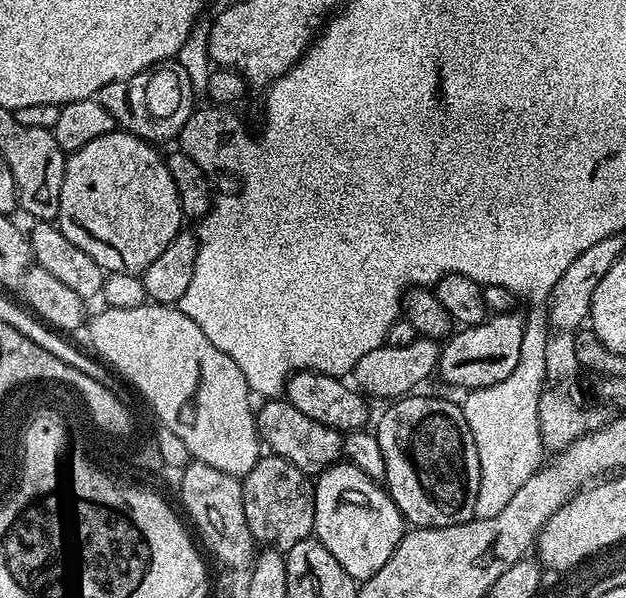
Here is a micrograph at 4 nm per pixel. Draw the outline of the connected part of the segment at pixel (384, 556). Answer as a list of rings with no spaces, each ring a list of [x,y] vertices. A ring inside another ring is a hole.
[[[339,461],[317,476],[314,484],[316,517],[314,535],[340,561],[355,580],[372,577],[392,557],[404,534],[400,509],[381,482],[368,477],[356,465]]]

